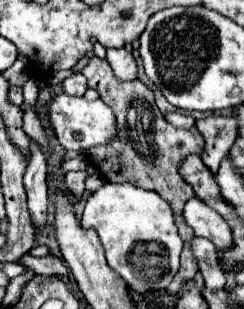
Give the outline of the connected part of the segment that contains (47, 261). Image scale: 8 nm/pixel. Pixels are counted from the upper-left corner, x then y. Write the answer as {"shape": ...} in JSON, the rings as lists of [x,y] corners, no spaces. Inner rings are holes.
{"shape":[[[22,256],[22,262],[32,268],[36,274],[42,274],[42,276],[66,276],[68,274],[68,268],[66,264],[58,258],[58,256],[42,256],[42,258],[36,258],[36,256]]]}

